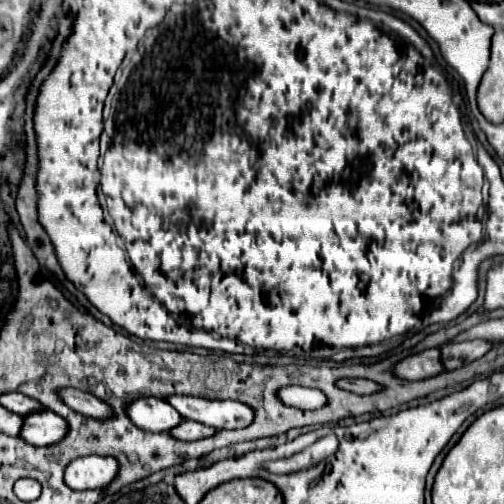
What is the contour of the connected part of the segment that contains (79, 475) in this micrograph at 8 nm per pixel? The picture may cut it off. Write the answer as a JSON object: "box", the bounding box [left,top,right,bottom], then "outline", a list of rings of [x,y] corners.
{"box":[64,455,118,489],"outline":[[[90,455],[74,459],[64,471],[64,483],[72,489],[106,489],[114,475],[118,475],[118,461],[114,457]]]}

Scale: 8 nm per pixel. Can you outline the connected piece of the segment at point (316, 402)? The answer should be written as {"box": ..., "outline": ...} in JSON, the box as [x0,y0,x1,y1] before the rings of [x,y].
{"box":[280,387,326,409],"outline":[[[284,387],[280,393],[282,403],[298,409],[318,409],[326,405],[326,395],[318,389],[306,389],[306,387]]]}

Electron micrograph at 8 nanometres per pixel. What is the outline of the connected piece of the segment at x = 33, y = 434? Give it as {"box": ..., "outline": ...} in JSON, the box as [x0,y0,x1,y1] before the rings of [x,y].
{"box":[20,411,66,445],"outline":[[[38,411],[24,417],[24,427],[20,437],[30,445],[54,445],[66,435],[66,419],[52,411]]]}

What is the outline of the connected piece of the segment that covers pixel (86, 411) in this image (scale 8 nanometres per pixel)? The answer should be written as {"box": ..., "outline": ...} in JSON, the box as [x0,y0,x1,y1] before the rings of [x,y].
{"box":[62,389,112,419],"outline":[[[64,389],[62,391],[62,399],[66,399],[66,403],[70,407],[74,407],[74,411],[78,411],[82,415],[92,415],[94,419],[110,419],[112,417],[110,405],[104,405],[92,393],[78,391],[78,389]]]}

